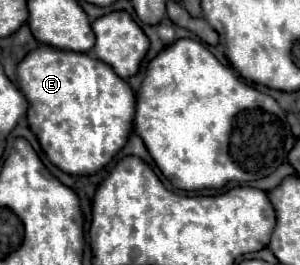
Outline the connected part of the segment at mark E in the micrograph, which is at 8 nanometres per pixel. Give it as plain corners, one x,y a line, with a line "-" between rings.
49,45
33,49
17,67
17,81
21,93
29,101
27,121
29,129
37,135
41,149
49,161
69,175
93,175
103,169
117,151
127,143
135,115
135,95
131,87
115,75
107,63
93,59
87,53
61,51

